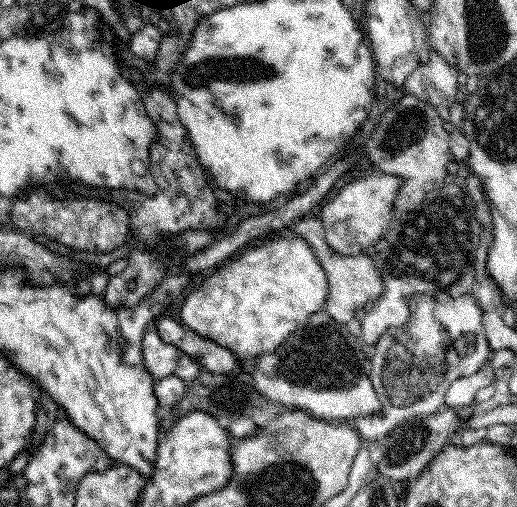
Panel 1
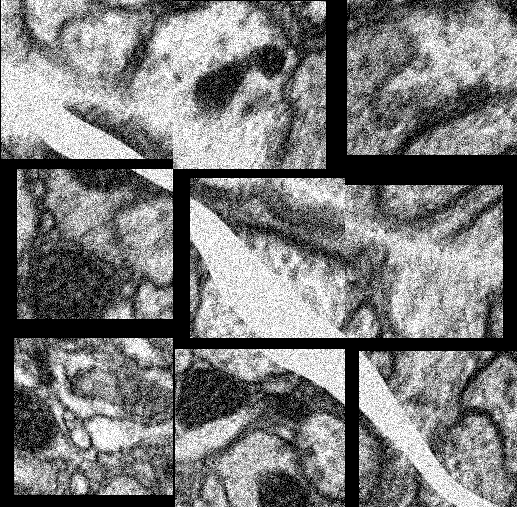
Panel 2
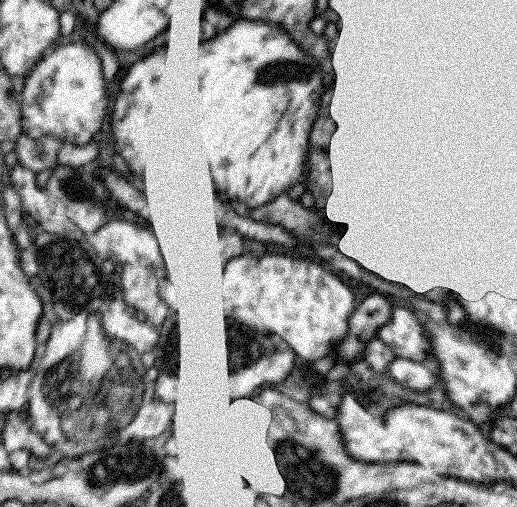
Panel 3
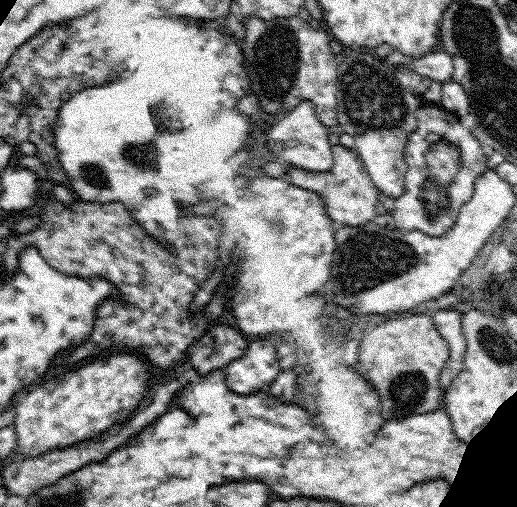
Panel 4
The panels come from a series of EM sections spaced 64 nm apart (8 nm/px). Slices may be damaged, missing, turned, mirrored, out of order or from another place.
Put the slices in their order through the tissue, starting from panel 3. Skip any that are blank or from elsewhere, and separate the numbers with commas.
3, 1, 2, 4

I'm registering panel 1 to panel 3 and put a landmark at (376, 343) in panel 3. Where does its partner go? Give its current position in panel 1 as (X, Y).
(183, 361)

